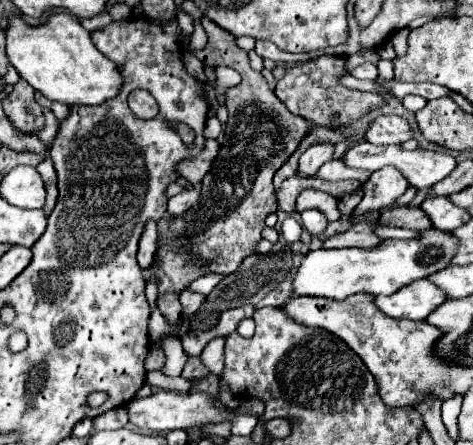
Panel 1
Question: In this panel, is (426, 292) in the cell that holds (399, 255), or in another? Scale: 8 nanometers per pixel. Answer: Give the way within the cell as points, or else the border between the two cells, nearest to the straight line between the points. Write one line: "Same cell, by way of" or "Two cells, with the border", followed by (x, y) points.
Two cells, with the border (374, 296), (381, 294), (392, 295), (399, 288), (405, 287), (418, 279), (428, 278)

